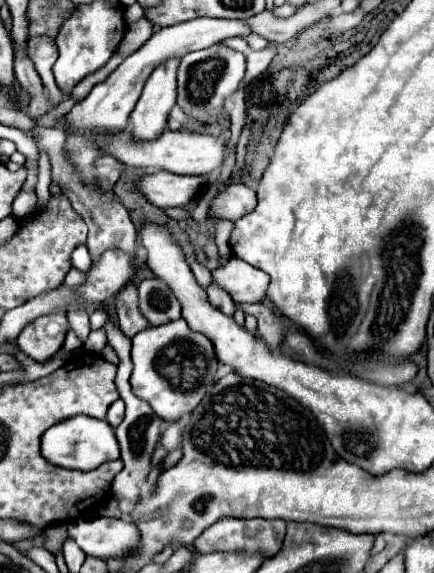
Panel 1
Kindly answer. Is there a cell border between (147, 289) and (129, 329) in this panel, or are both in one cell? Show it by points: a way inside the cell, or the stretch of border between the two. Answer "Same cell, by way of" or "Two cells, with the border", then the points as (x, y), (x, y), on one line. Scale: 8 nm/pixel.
Two cells, with the border (136, 283), (139, 296), (139, 307), (142, 311), (142, 314), (148, 319), (150, 327)

